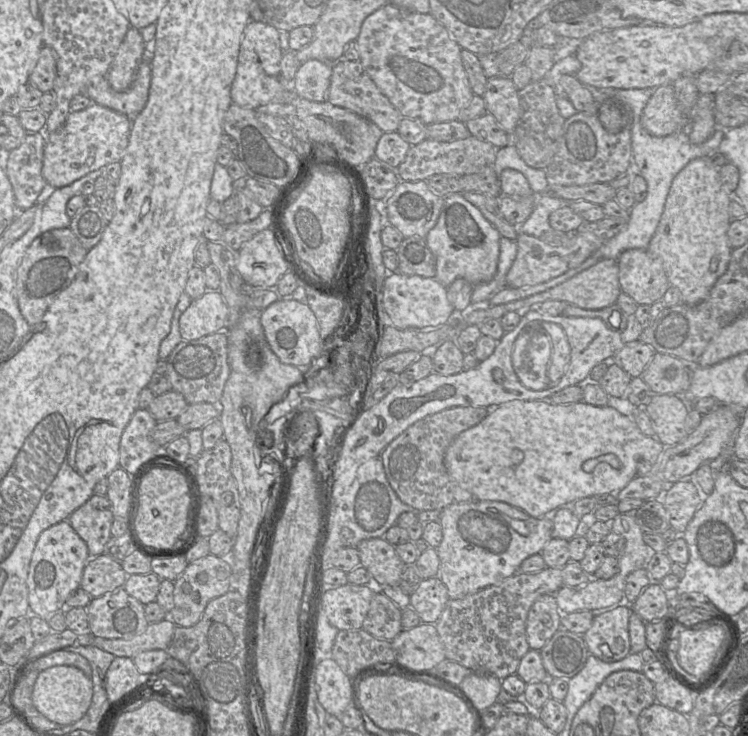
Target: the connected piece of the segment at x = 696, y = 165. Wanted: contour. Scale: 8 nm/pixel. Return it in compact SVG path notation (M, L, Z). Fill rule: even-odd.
M708 157L693 159L672 181L663 214L647 251L661 261L670 285L679 289L681 301L686 305L695 306L704 301L716 281L728 268L732 252L727 236L732 220L729 214L729 204L732 197L722 190L719 169L710 164Z

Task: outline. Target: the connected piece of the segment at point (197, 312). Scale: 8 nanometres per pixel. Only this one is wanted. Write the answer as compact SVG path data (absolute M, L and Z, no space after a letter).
M207 290L201 297L194 299L190 306L182 313L179 320L180 334L183 340L191 341L207 335L225 331L229 308L219 290Z

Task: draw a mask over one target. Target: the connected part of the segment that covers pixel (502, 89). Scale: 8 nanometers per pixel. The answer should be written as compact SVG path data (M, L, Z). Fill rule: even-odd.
M511 77L489 78L482 97L486 111L495 117L505 132L512 135L520 119L520 101Z

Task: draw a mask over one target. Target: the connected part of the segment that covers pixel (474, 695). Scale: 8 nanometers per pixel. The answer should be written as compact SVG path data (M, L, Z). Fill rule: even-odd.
M470 673L459 684L465 696L481 711L497 701L501 680L486 674Z

